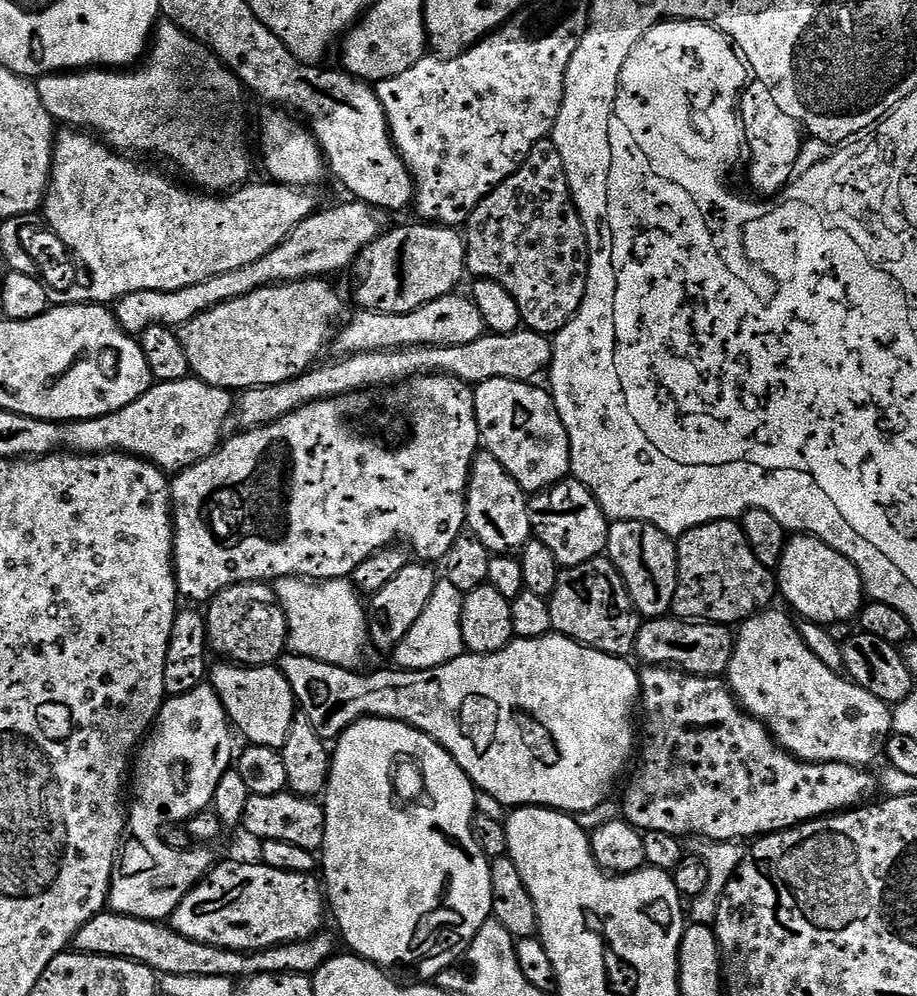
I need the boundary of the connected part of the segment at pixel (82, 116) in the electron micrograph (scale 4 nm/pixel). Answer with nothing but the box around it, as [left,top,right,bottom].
[35,22,252,194]

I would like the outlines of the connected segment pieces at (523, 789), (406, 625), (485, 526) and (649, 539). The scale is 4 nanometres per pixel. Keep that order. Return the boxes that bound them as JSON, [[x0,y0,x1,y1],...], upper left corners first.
[[278,634,640,814],[367,562,438,653],[467,451,533,554],[606,520,678,620]]

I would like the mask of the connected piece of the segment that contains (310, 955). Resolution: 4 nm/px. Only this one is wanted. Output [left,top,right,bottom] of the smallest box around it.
[74,910,334,977]

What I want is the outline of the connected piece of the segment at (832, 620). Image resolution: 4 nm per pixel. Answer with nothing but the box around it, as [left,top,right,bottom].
[778,534,866,626]

